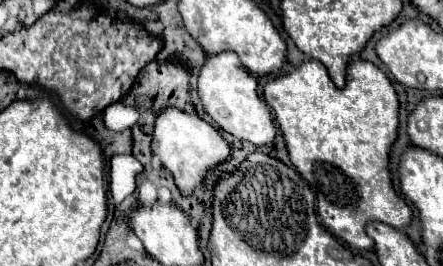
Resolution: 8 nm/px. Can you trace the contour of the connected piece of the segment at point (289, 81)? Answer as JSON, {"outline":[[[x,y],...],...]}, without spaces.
{"outline":[[[305,60],[293,72],[279,74],[263,86],[263,100],[273,110],[275,120],[287,144],[291,164],[299,176],[311,186],[317,196],[317,212],[325,228],[347,242],[351,248],[369,250],[373,240],[365,234],[365,224],[371,220],[385,222],[393,228],[403,230],[411,220],[411,208],[391,186],[389,176],[389,148],[397,136],[399,124],[399,100],[389,78],[367,60],[351,60],[347,64],[345,86],[337,88],[325,66],[319,60]]]}

